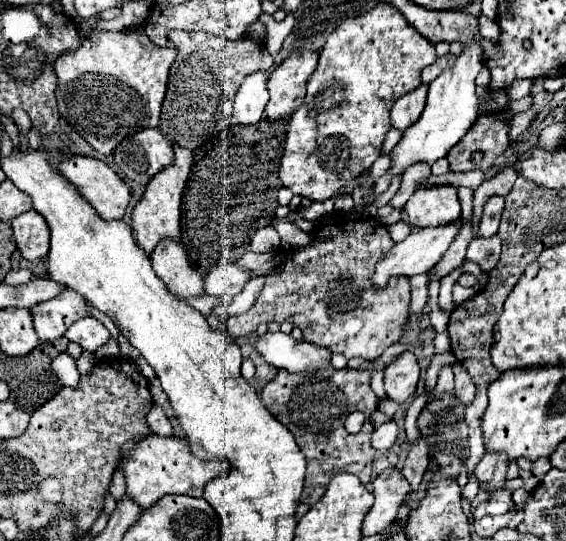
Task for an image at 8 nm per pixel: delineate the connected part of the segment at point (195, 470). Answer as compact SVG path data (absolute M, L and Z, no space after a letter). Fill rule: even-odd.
M147 435L119 461L119 469L125 475L127 497L133 499L139 507L147 509L169 493L201 497L203 487L209 479L215 479L215 477L221 477L227 473L227 463L197 459L189 451L189 445L185 439L179 439L179 437L165 439L159 435Z

